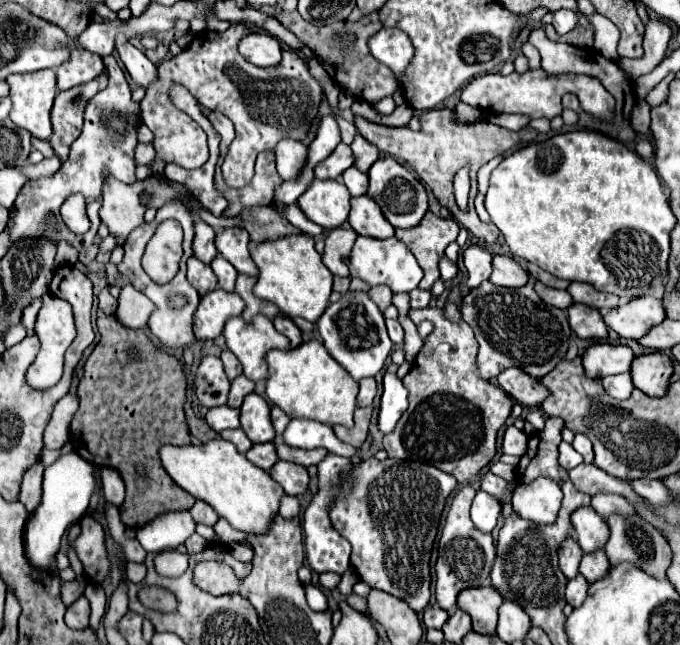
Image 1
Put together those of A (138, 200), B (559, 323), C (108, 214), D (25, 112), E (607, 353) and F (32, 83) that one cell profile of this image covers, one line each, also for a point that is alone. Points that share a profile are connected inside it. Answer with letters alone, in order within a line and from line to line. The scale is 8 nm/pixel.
A C
B
D F
E

